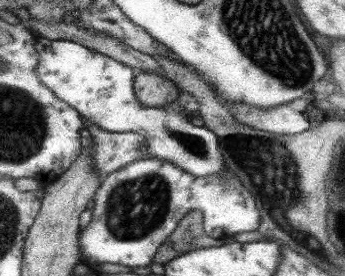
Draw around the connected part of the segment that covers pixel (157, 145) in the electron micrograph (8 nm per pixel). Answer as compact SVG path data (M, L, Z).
M34 36L34 48L39 80L82 118L105 132L134 132L144 136L151 156L169 162L191 176L209 178L223 173L225 165L216 134L203 126L191 125L190 115L184 110L167 113L161 106L151 108L139 103L133 93L136 73L133 68L72 41L49 41Z

